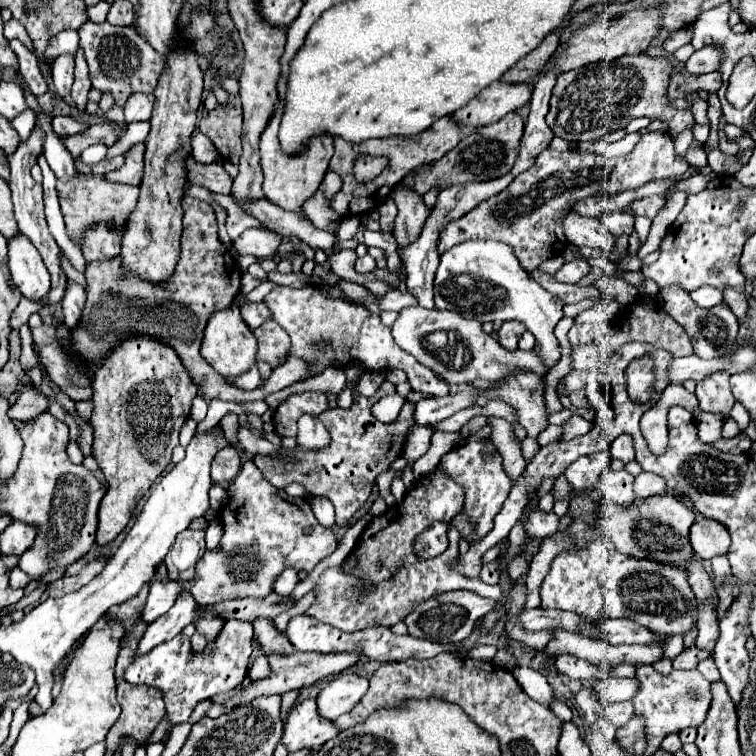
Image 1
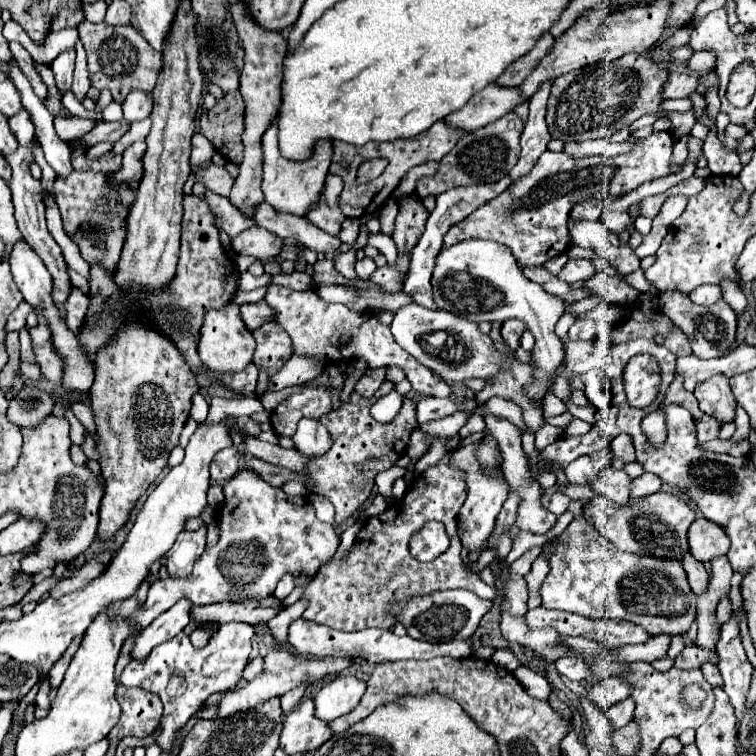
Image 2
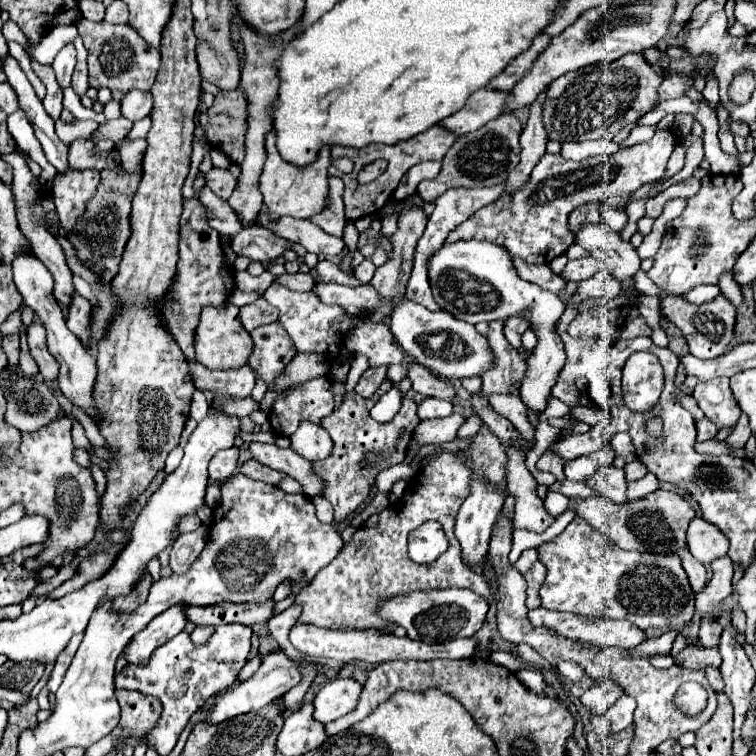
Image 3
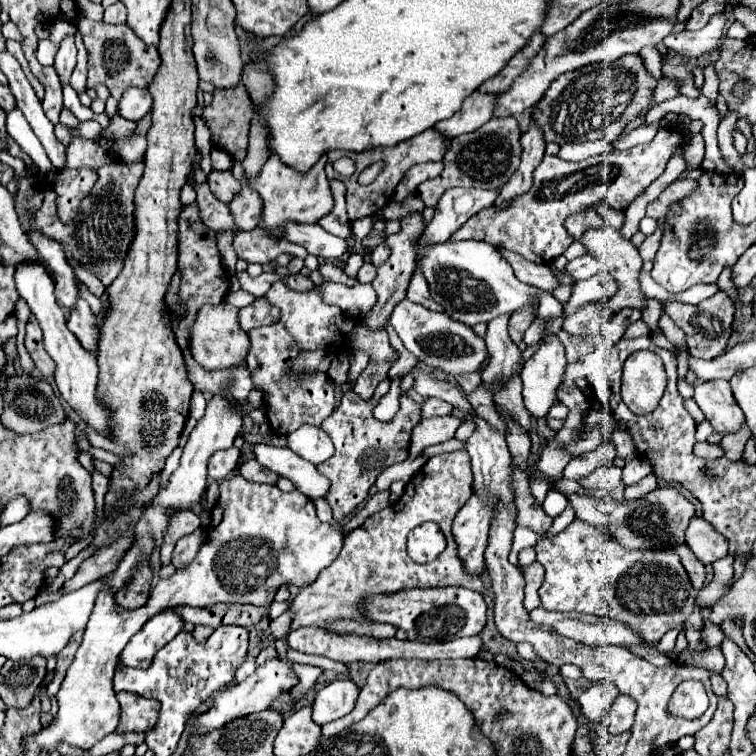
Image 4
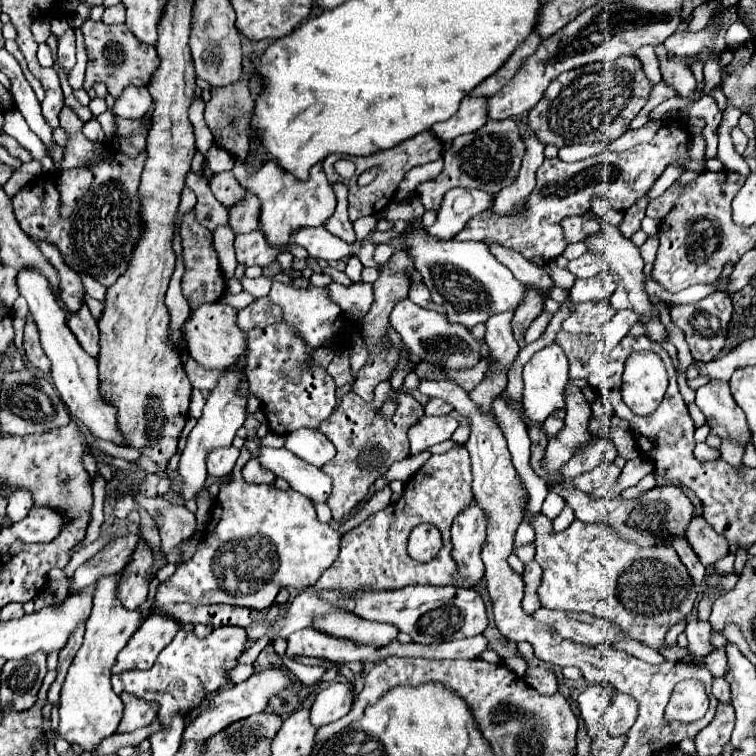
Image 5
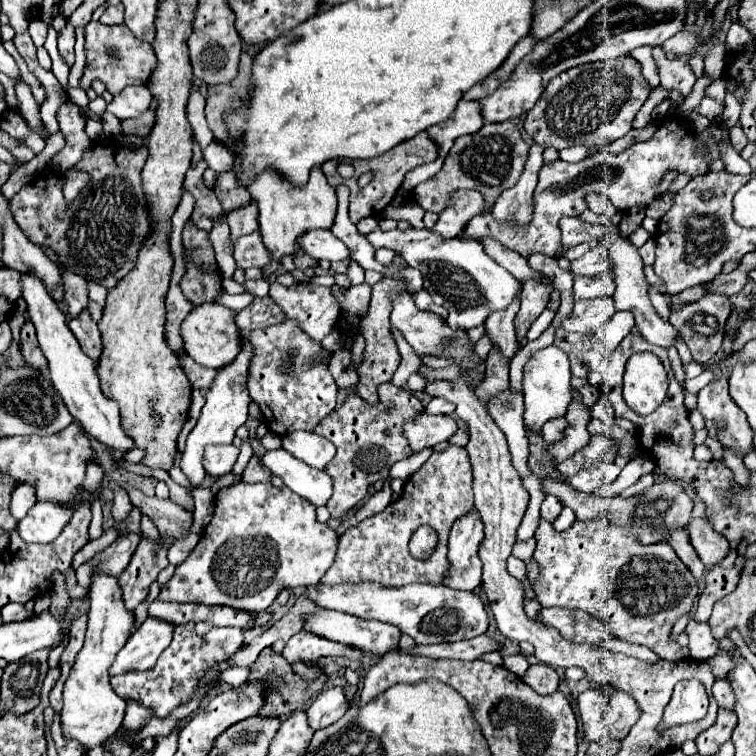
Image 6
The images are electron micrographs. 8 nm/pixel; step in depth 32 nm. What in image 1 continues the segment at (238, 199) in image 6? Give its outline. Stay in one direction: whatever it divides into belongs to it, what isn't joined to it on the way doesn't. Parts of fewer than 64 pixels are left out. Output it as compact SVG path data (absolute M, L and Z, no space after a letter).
M188 158L188 182L192 184L202 184L210 192L218 194L230 194L232 188L232 178L228 172L222 168L222 164L198 164L192 158Z

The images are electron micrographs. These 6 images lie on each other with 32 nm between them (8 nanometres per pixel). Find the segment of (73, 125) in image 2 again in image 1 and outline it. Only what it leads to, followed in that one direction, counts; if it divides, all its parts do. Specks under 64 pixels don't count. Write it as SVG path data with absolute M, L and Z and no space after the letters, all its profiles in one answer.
M54 116L52 120L52 126L54 126L54 132L64 138L64 136L72 136L72 134L80 134L82 130L90 128L88 122L84 122L82 118L74 118L74 116Z

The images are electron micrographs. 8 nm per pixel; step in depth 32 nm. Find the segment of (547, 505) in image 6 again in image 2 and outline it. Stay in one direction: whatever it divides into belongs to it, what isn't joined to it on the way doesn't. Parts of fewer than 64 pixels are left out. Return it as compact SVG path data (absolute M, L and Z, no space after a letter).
M556 492L556 494L552 494L552 498L550 498L548 510L550 510L552 514L560 516L560 514L564 514L564 512L568 510L568 504L570 504L570 498L564 496L564 494L560 494L560 492Z

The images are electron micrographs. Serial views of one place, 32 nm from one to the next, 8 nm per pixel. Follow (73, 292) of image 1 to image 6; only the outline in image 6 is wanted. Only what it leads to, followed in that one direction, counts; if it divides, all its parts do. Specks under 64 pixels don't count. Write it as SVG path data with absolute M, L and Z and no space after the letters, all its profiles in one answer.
M82 312L78 318L70 320L70 330L74 332L76 340L80 342L86 356L90 356L94 362L102 356L102 336L98 330L98 324L90 318L88 312Z

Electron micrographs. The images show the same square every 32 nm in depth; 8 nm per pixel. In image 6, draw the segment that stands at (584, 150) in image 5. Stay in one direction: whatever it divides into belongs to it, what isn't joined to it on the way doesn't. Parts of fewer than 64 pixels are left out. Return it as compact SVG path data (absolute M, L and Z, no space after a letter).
M572 146L572 148L566 148L566 150L560 150L560 158L564 162L578 162L582 158L586 158L590 154L590 150L594 148L586 148L586 146Z

